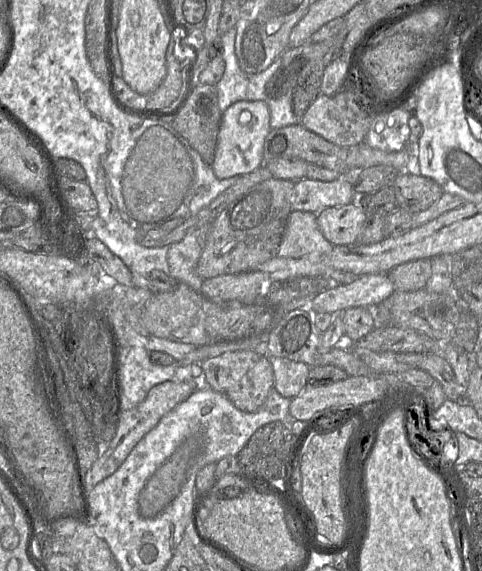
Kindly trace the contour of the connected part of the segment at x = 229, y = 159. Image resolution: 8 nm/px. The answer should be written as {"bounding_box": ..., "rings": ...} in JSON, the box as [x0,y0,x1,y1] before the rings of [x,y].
{"bounding_box":[212,100,271,179],"rings":[[[242,100],[221,115],[212,169],[218,179],[247,174],[259,168],[265,139],[271,131],[270,110],[265,101]]]}

